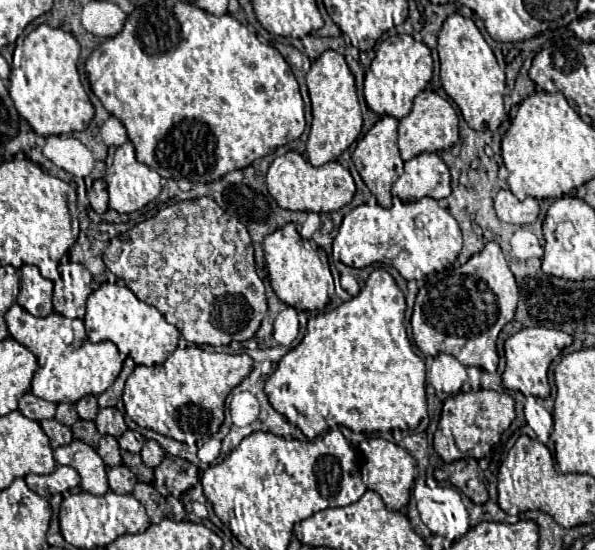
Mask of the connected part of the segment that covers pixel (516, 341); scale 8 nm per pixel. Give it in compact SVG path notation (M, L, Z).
M523 328L517 334L509 336L505 340L507 368L503 372L503 386L507 390L521 390L525 396L531 394L537 398L547 398L551 392L547 378L549 364L571 344L573 336L565 334L563 330L549 330L549 328Z

